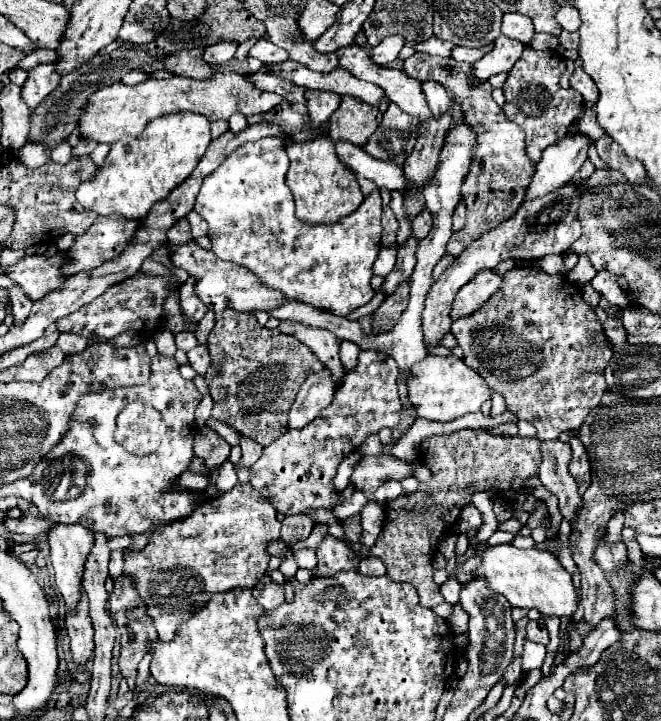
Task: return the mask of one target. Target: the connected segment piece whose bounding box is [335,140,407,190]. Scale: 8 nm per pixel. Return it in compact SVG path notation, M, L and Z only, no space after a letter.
M345 140L335 142L335 152L337 152L337 158L347 168L351 168L357 176L373 180L379 188L403 190L407 186L407 180L403 176L403 168L397 166L395 162L375 160L363 148L359 148L351 142L345 142Z

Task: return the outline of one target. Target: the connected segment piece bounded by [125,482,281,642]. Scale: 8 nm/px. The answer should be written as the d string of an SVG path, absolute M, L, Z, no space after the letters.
M247 482L247 484L237 484L227 494L205 500L185 520L179 520L177 524L175 522L167 524L167 528L153 532L143 552L127 554L125 556L125 576L131 580L139 596L145 600L147 614L153 620L159 640L163 642L173 640L175 630L183 622L187 622L195 612L199 612L199 608L207 604L211 594L227 592L237 586L253 588L269 566L271 554L267 552L267 546L279 540L279 528L281 528L281 522L275 516L275 508L263 496L259 496L259 492L255 492L255 488Z

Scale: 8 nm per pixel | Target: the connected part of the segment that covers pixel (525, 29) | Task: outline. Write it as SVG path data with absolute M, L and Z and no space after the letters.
M505 14L501 30L507 38L519 40L521 44L529 44L535 34L531 20L527 20L527 16L523 16L523 14Z

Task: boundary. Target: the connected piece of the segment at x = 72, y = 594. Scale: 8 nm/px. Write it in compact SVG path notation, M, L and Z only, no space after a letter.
M57 524L51 528L51 564L55 568L55 584L63 594L69 612L75 612L81 600L81 582L87 556L95 544L93 532L83 526Z

